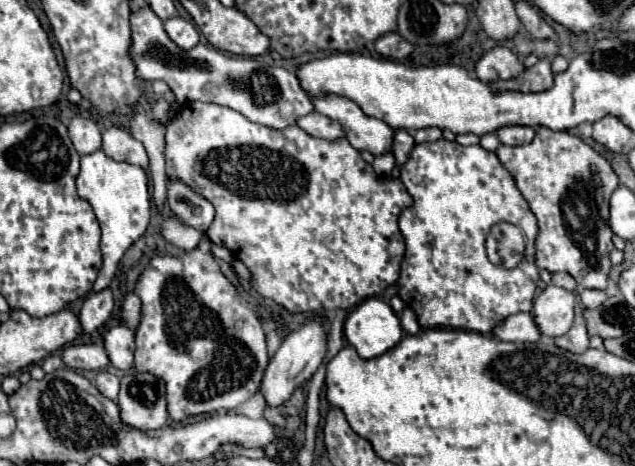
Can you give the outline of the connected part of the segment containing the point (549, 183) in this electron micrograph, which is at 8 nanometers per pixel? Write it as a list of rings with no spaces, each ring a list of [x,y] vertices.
[[[539,126],[533,142],[523,146],[505,146],[497,148],[497,158],[513,176],[515,186],[527,200],[531,212],[537,218],[537,238],[535,238],[535,264],[539,270],[567,272],[575,278],[581,288],[599,288],[605,290],[607,276],[611,270],[609,254],[613,250],[613,232],[609,226],[609,198],[619,186],[617,174],[611,164],[597,154],[589,144],[585,144],[579,136],[571,132],[555,132],[545,126]]]

